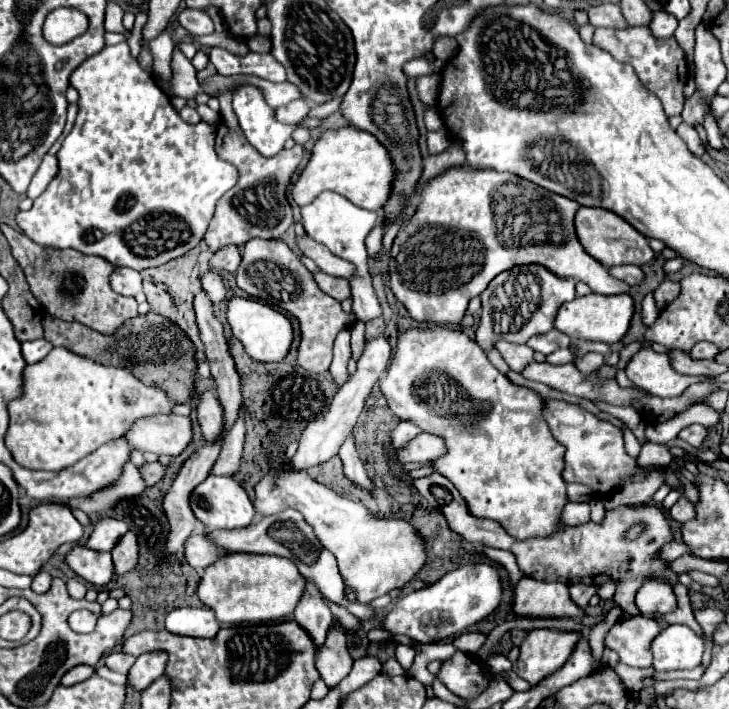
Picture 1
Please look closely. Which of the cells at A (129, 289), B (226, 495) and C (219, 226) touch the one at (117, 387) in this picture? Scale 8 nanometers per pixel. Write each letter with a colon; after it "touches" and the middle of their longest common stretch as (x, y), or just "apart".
A: apart
B: apart
C: apart

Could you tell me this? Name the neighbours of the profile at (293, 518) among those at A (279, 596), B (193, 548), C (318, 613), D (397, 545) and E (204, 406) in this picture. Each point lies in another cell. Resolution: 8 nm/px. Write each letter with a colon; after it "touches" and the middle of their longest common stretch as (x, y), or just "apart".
A: touches (273, 554)
B: touches (213, 542)
C: touches (318, 590)
D: touches (314, 534)
E: apart

